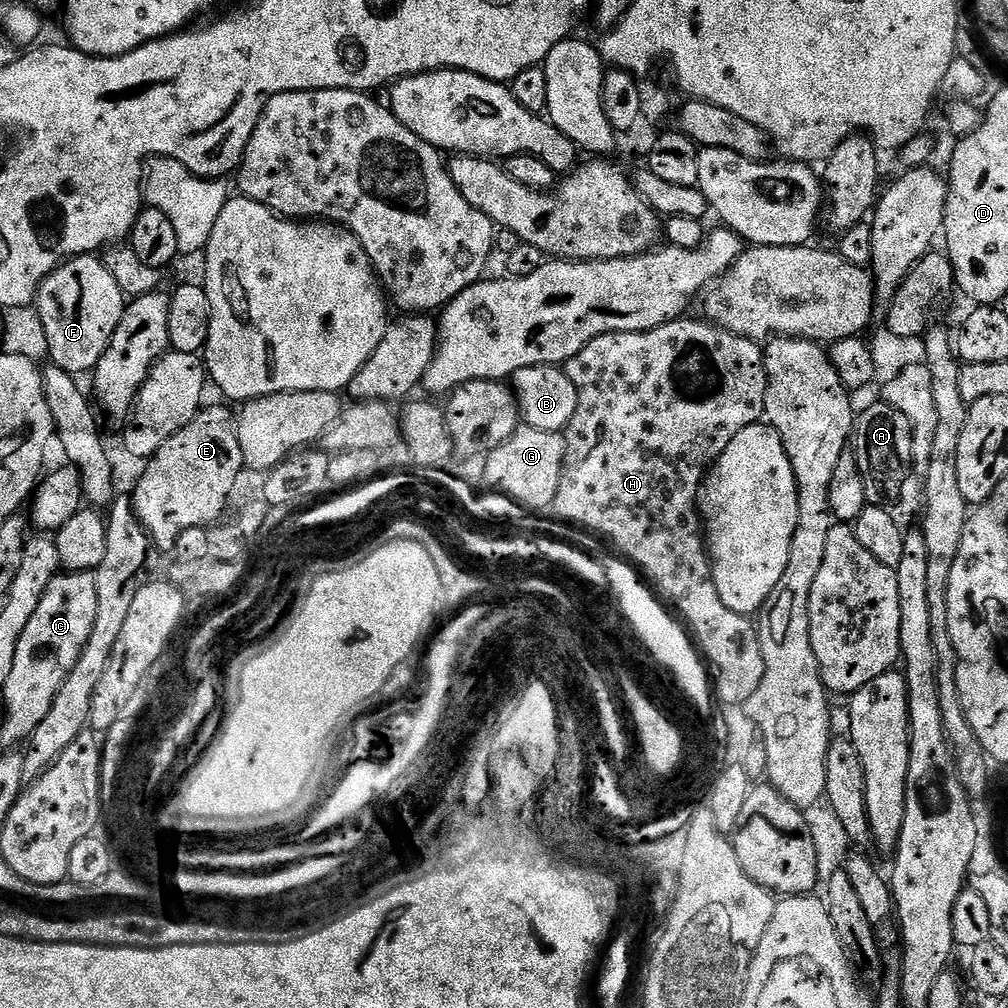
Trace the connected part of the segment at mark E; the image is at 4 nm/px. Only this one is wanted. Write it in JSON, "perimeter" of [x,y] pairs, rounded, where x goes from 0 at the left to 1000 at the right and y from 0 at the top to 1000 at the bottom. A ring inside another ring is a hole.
{"perimeter":[[[221,400],[210,401],[199,404],[198,410],[169,438],[164,438],[161,446],[153,450],[142,461],[143,469],[139,472],[139,477],[135,480],[135,485],[129,488],[131,494],[131,505],[135,507],[135,513],[139,520],[147,528],[147,533],[156,545],[171,546],[177,534],[185,526],[193,523],[205,525],[213,521],[219,515],[218,511],[222,508],[222,503],[226,500],[226,495],[230,492],[230,487],[234,484],[234,475],[238,468],[243,467],[242,455],[240,454],[240,442],[236,438],[236,427],[234,426],[234,413]]]}

